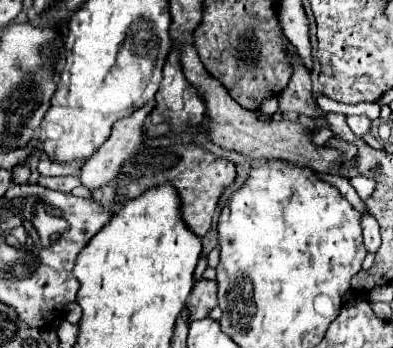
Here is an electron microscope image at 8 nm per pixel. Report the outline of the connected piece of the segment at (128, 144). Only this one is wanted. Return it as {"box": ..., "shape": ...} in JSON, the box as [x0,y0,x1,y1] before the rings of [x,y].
{"box":[81,106,153,190],"shape":[[[143,106],[113,126],[109,140],[81,168],[81,184],[85,188],[93,190],[115,180],[123,160],[133,156],[143,144],[143,120],[151,110],[153,106]]]}

